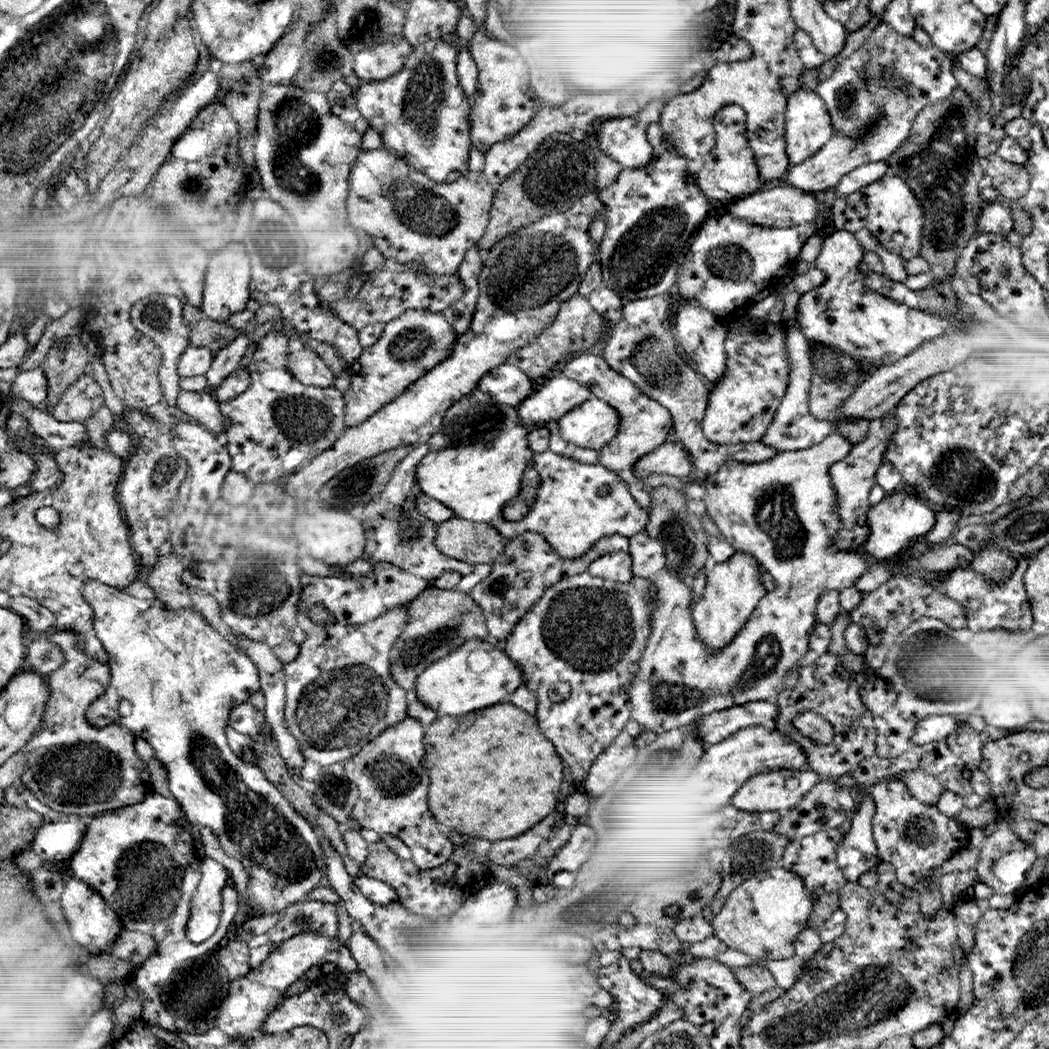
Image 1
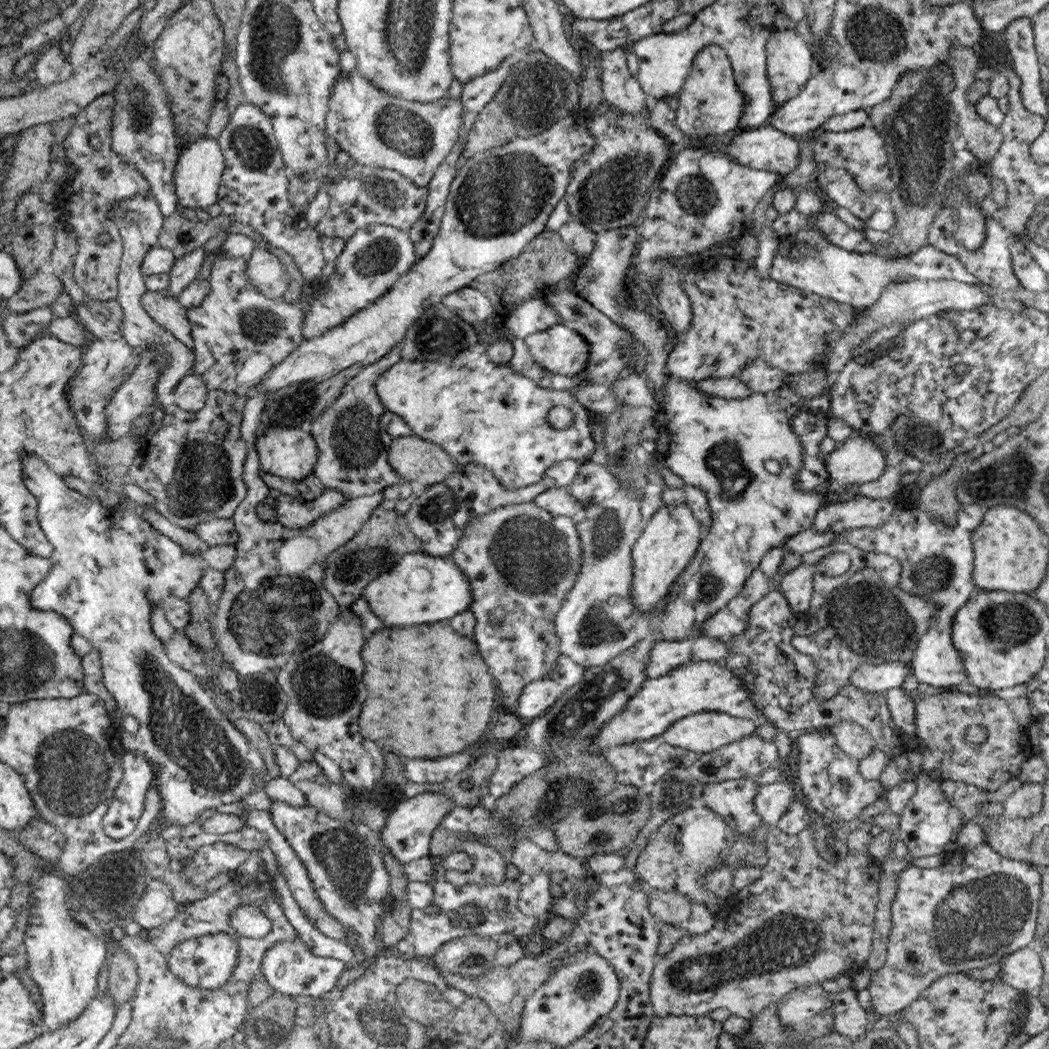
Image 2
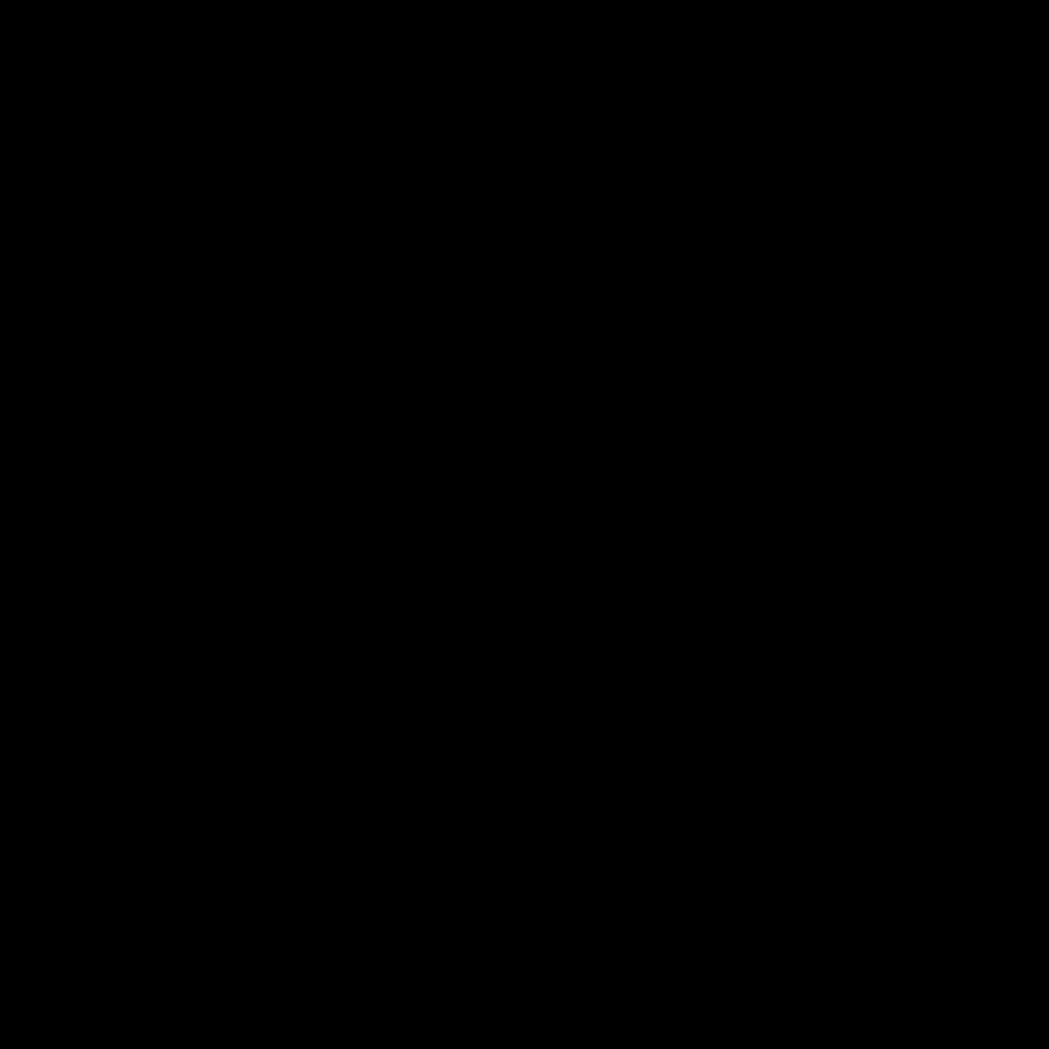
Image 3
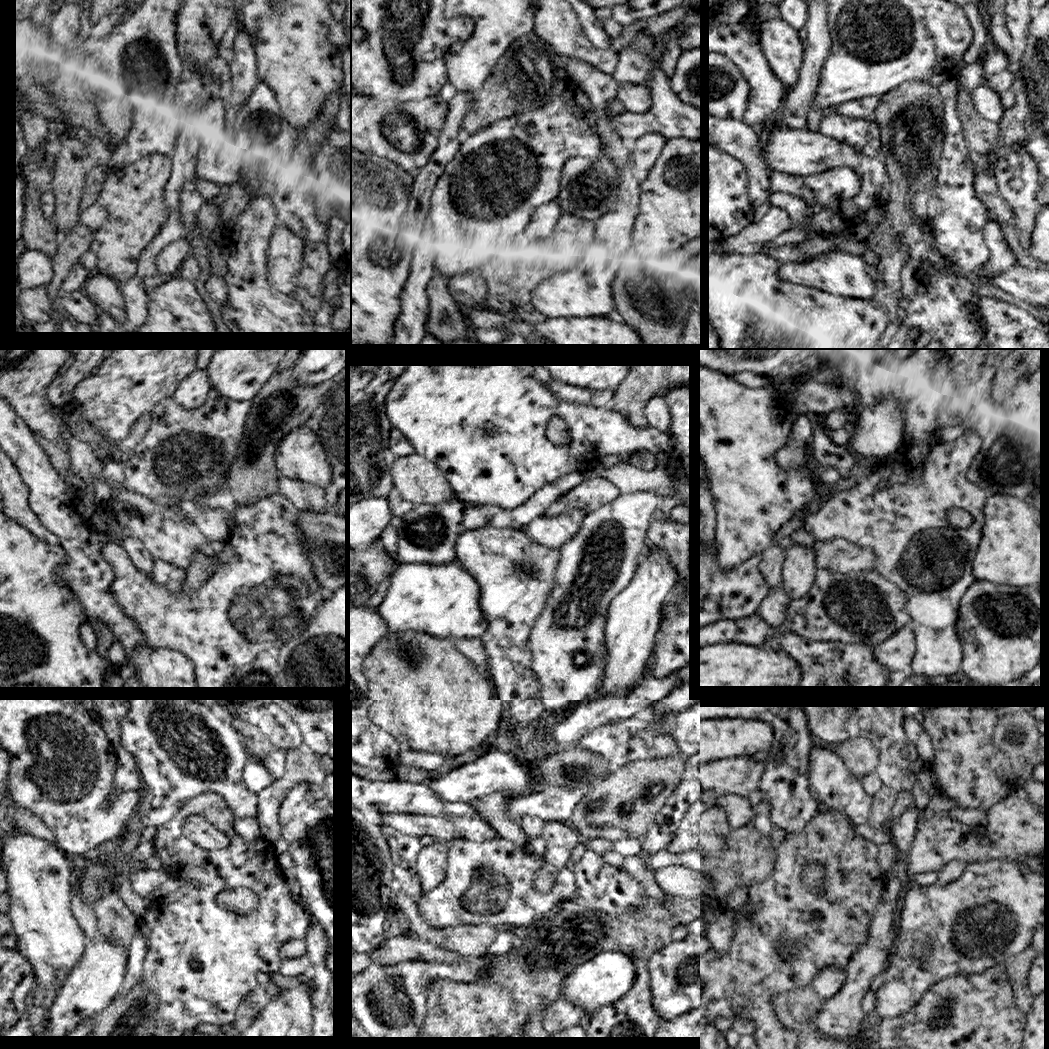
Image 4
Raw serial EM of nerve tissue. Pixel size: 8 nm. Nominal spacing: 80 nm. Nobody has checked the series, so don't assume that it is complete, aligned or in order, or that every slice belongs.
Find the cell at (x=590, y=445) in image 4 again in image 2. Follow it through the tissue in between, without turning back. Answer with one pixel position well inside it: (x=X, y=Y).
(x=484, y=414)

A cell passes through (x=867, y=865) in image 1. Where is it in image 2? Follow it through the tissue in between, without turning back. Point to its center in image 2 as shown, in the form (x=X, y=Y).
(x=772, y=801)

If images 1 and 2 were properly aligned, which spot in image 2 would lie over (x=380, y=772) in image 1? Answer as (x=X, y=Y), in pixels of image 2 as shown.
(x=313, y=683)

